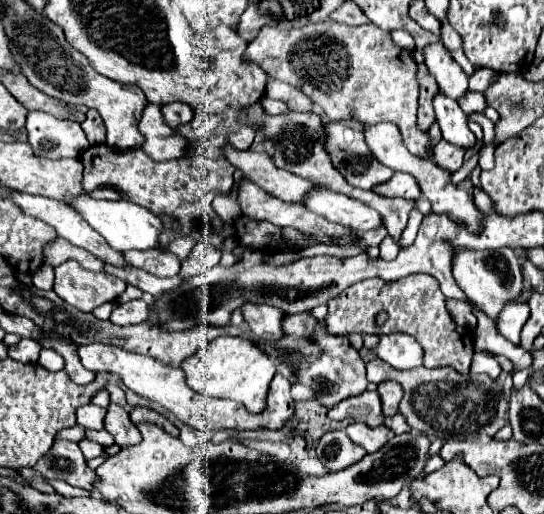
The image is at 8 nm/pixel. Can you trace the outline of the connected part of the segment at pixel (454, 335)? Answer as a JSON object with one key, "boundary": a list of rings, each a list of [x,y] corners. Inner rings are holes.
{"boundary":[[[411,274],[407,278],[385,282],[381,278],[369,278],[355,282],[345,288],[339,296],[327,300],[325,326],[331,336],[349,338],[351,334],[393,334],[403,332],[413,336],[425,350],[425,366],[439,368],[451,366],[461,374],[469,374],[469,364],[473,358],[473,336],[471,330],[453,322],[451,314],[445,308],[445,296],[439,290],[439,284],[429,274]],[[385,310],[389,320],[383,326],[373,324],[373,314]]]}

